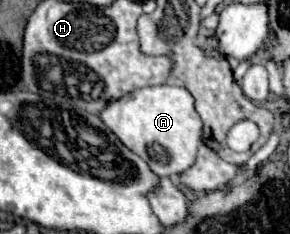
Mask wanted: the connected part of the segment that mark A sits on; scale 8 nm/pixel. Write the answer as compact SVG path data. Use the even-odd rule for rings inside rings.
M148 86L110 102L100 120L120 138L120 142L138 154L158 176L182 174L196 160L196 150L202 144L202 120L196 114L194 98L180 86Z

